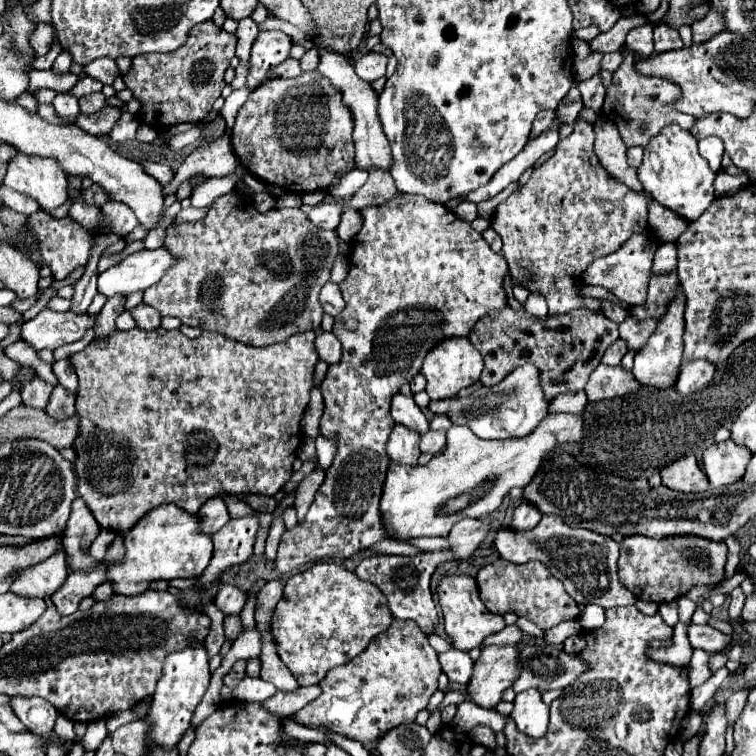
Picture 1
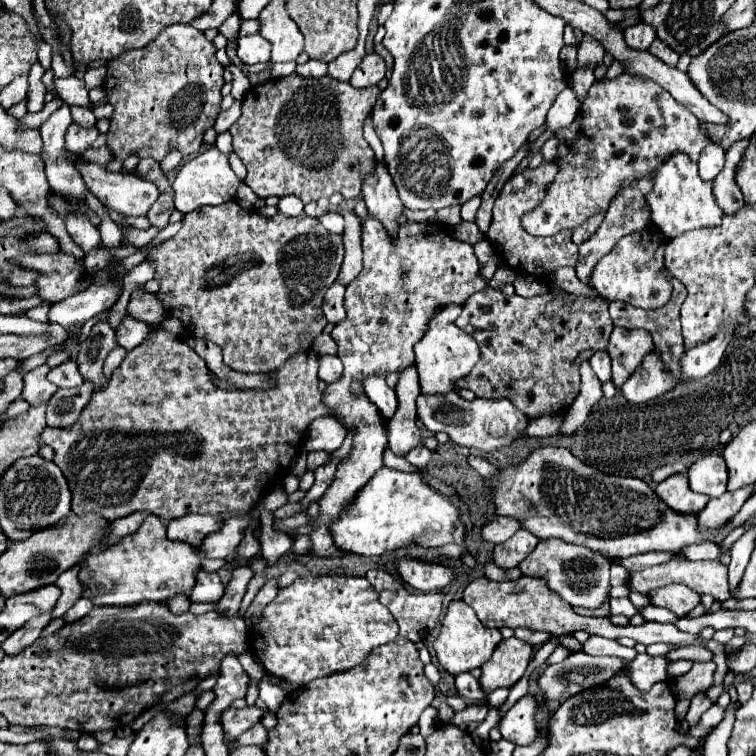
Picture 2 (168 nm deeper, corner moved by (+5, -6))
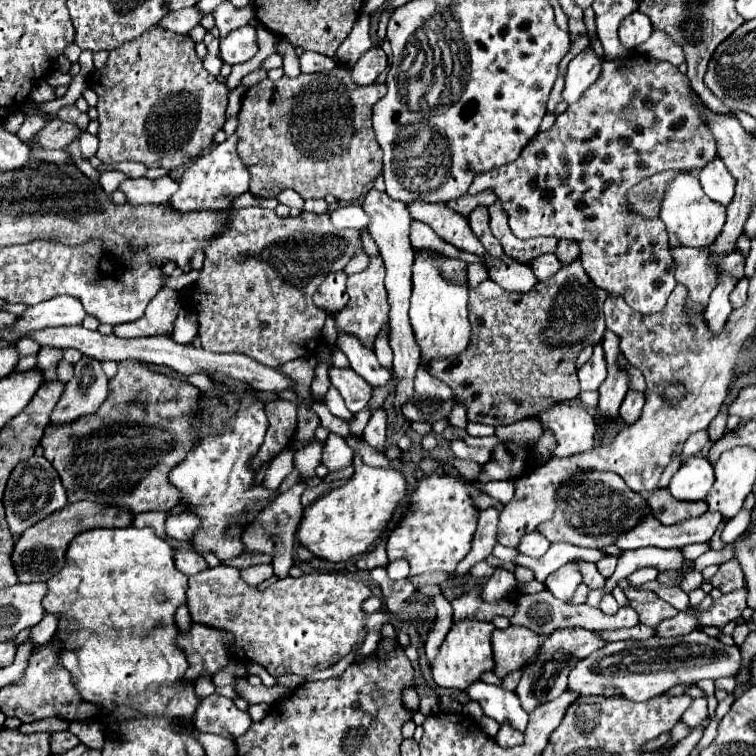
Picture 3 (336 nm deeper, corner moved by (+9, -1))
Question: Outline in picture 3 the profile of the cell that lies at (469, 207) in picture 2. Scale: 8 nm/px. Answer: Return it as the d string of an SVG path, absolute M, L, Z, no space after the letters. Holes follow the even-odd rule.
M631 56L613 62L605 60L593 86L589 86L567 112L559 114L557 122L547 132L539 132L515 162L477 174L469 186L469 194L485 190L495 192L507 212L509 228L517 238L557 234L559 238L577 240L579 260L595 286L609 294L623 296L625 302L641 314L655 314L665 306L677 284L673 278L673 256L669 254L663 222L645 220L639 214L633 214L627 204L627 192L637 182L657 172L669 168L703 168L705 162L719 156L713 132L697 118L697 110L691 106L693 94L697 92L689 86L689 78L669 62L649 56Z

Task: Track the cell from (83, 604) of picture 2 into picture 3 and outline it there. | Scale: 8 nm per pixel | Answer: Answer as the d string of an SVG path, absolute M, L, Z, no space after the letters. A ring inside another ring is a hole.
M47 614L37 626L31 628L29 642L31 642L33 650L37 650L37 648L49 644L51 638L53 638L53 634L55 634L55 630L57 630L57 618L55 618L53 614Z

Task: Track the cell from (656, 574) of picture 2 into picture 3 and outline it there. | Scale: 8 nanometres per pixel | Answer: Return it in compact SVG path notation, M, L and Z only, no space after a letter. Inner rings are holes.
M735 558L721 564L717 574L711 578L711 584L721 592L733 592L733 590L745 588L745 576L743 576L741 564Z

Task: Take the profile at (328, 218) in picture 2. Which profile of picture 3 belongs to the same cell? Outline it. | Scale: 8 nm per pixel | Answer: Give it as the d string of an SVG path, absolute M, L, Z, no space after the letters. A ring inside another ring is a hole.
M347 204L347 206L339 206L331 214L331 222L337 228L357 228L357 230L363 230L369 224L369 216L365 214L365 210L359 204Z

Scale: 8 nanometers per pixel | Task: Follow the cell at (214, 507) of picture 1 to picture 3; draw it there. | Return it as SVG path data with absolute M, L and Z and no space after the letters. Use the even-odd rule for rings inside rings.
M177 514L169 516L165 522L165 534L173 540L191 540L195 528L199 526L199 518L195 514Z

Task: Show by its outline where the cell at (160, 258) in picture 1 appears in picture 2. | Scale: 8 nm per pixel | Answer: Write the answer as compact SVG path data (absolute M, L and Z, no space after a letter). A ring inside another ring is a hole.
M109 279L105 285L91 285L79 295L73 295L69 299L51 305L49 321L69 329L75 323L85 323L97 313L111 309L119 301L119 295L121 289L117 285L117 279Z

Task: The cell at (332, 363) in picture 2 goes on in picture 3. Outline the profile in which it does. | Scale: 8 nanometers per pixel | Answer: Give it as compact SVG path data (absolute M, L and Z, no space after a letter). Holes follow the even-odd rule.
M331 368L329 378L331 378L331 384L341 392L345 406L353 414L363 410L367 406L367 402L371 400L371 394L373 394L371 386L367 382L361 382L361 378L357 378L357 374L353 374L353 370Z

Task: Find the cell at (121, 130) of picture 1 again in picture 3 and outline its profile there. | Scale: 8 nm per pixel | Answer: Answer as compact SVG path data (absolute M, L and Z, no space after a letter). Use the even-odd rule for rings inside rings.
M83 132L79 136L79 142L81 142L81 152L83 152L83 158L89 158L97 152L97 138L91 136L89 132Z

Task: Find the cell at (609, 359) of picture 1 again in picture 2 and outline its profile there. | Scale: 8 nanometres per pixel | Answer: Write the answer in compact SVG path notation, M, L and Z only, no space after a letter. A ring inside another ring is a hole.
M597 351L589 361L591 361L591 367L593 367L593 371L595 371L595 375L599 377L601 383L611 379L611 375L609 375L609 371L611 371L611 357L609 357L607 351Z

